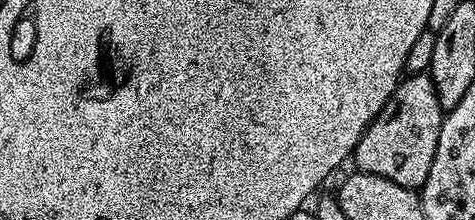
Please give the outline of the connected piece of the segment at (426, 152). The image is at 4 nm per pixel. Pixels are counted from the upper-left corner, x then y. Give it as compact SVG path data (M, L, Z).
M429 72L403 76L354 149L353 168L360 173L392 179L392 183L400 183L400 187L421 190L428 179L428 171L432 171L432 159L436 159L443 116L444 110L438 102L438 92Z

